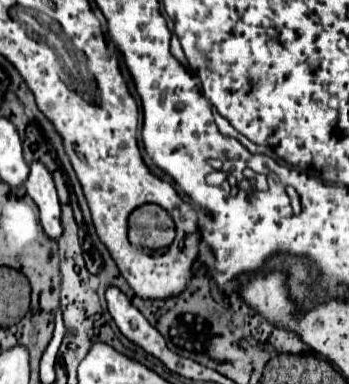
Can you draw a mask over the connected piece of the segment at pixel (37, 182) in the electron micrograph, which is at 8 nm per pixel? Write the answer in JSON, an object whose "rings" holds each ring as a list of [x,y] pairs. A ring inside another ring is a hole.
{"rings":[[[35,160],[31,164],[31,172],[27,176],[25,188],[27,188],[27,194],[39,206],[41,226],[45,228],[47,236],[57,240],[61,236],[61,222],[59,222],[61,210],[59,210],[59,198],[57,198],[57,190],[55,190],[51,172],[41,162]]]}

